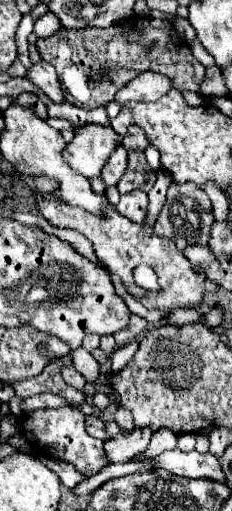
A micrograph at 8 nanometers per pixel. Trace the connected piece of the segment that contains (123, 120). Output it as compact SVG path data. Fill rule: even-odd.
M122 109L122 111L118 113L118 117L110 121L110 127L114 129L114 133L116 133L116 137L118 137L118 145L122 145L122 139L124 139L124 135L126 135L126 129L128 129L132 123L134 123L134 121L132 121L132 111L126 111L126 109Z

